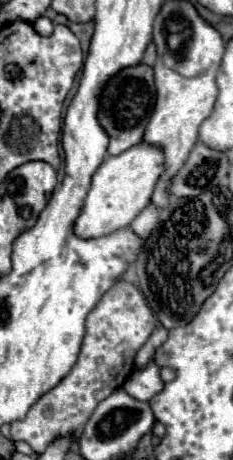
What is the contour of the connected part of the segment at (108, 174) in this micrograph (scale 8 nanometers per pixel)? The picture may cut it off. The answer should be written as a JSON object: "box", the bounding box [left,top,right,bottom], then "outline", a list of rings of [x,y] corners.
{"box":[75,142,165,238],"outline":[[[139,142],[117,156],[105,158],[93,176],[93,186],[75,222],[75,234],[81,238],[97,238],[115,232],[117,228],[127,228],[133,218],[151,202],[155,184],[165,172],[163,158],[163,148],[149,142]]]}

